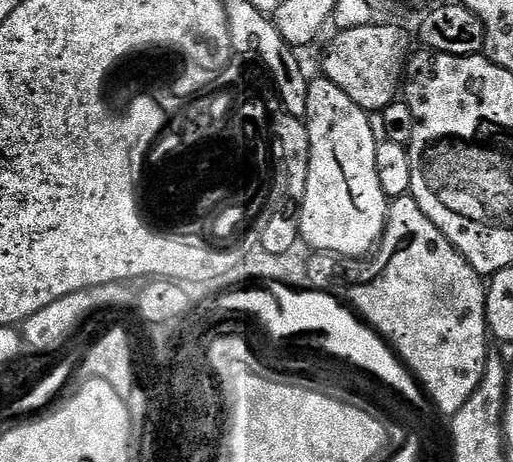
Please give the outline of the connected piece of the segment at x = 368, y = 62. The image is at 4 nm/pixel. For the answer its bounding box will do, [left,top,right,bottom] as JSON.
[321,23,411,111]

